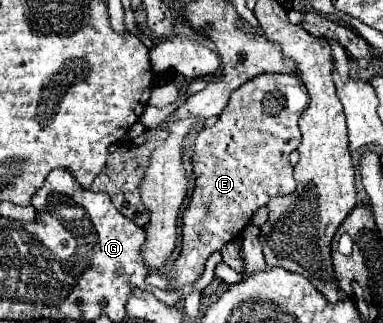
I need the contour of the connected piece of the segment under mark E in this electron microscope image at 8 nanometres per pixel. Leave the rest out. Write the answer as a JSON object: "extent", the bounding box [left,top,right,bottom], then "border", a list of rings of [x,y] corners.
{"extent":[171,74,307,286],"border":[[[261,74],[239,86],[219,120],[199,132],[193,154],[195,188],[181,222],[183,250],[171,270],[175,286],[199,280],[211,252],[235,240],[269,198],[295,192],[289,154],[301,142],[297,122],[307,110],[307,102],[307,88],[297,76]]]}

